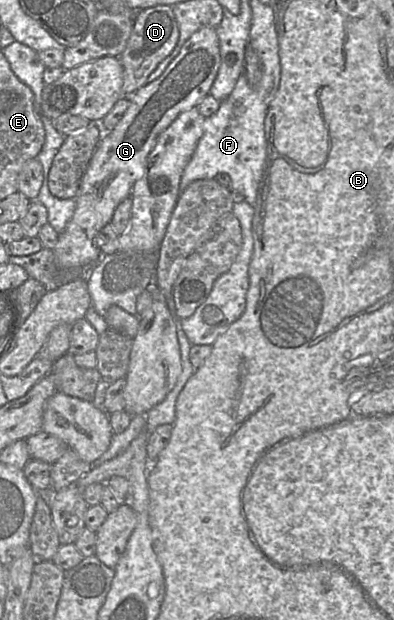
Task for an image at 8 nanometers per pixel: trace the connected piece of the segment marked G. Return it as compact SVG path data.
M204 27L193 33L183 44L179 54L153 82L147 83L130 96L130 104L123 117L110 132L105 132L82 177L75 197L76 209L66 229L59 234L53 252L63 268L91 266L103 256L97 247L97 234L111 222L115 208L131 196L134 183L141 178L147 157L158 136L184 111L195 107L210 91L221 63L219 39L215 28Z

